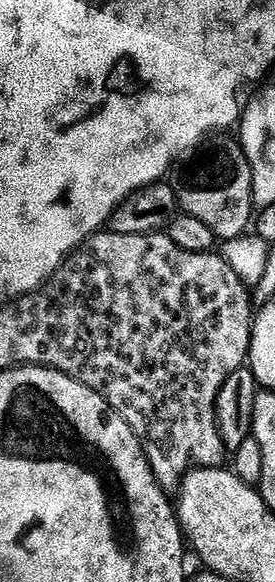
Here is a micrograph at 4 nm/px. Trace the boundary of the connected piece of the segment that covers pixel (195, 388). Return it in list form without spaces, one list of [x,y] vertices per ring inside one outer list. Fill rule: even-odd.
[[[99,231],[94,236],[99,245],[103,245],[103,253],[107,253],[107,257],[103,257],[107,265],[111,265],[111,261],[119,261],[119,253],[127,253],[127,261],[135,257],[135,269],[127,265],[127,285],[131,285],[131,277],[135,277],[135,285],[139,285],[139,301],[115,301],[115,321],[111,321],[111,325],[103,325],[103,321],[99,321],[99,329],[95,329],[95,325],[87,329],[87,313],[95,317],[95,309],[99,309],[99,317],[103,317],[103,309],[107,309],[111,301],[79,301],[79,269],[75,269],[75,289],[71,289],[71,273],[67,273],[67,268],[61,265],[49,280],[51,293],[47,293],[47,309],[39,309],[39,301],[43,301],[43,292],[39,289],[23,295],[27,300],[27,305],[23,305],[23,309],[27,309],[27,333],[35,327],[39,331],[43,327],[45,333],[45,323],[49,323],[47,327],[49,337],[53,335],[53,351],[83,351],[85,357],[95,357],[95,353],[103,357],[103,353],[111,353],[111,349],[115,349],[115,377],[87,377],[87,386],[102,393],[112,408],[121,414],[145,446],[147,462],[155,480],[165,491],[171,491],[192,470],[214,469],[224,464],[225,446],[219,434],[215,409],[227,377],[248,364],[253,301],[248,286],[218,252],[185,250],[163,231],[143,234]],[[51,297],[59,297],[59,309],[55,309],[55,301],[51,301]],[[79,309],[87,309],[82,318],[79,318]],[[81,319],[83,337],[79,337]]]

